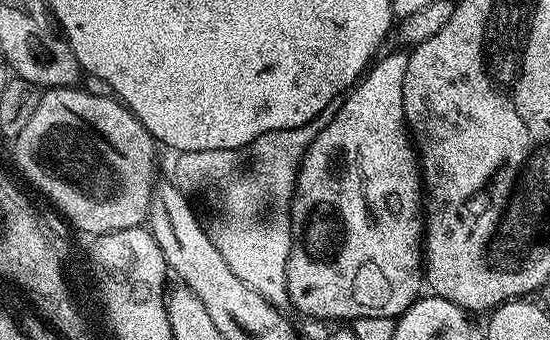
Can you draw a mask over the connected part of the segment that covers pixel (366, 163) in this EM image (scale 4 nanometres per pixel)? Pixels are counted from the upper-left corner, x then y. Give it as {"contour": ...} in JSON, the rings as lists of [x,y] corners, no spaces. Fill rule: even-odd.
{"contour":[[[403,52],[380,58],[366,69],[360,81],[344,95],[343,108],[339,108],[339,112],[335,112],[335,120],[331,120],[331,124],[327,124],[327,128],[323,128],[323,132],[315,136],[297,168],[297,184],[293,188],[291,199],[291,229],[295,241],[287,260],[285,283],[289,293],[288,305],[294,306],[299,313],[306,314],[304,317],[309,320],[356,320],[371,316],[396,319],[404,314],[412,302],[417,301],[423,290],[423,175],[419,169],[419,158],[411,141],[409,127],[405,124],[403,108],[403,76],[407,72],[409,54]]]}

